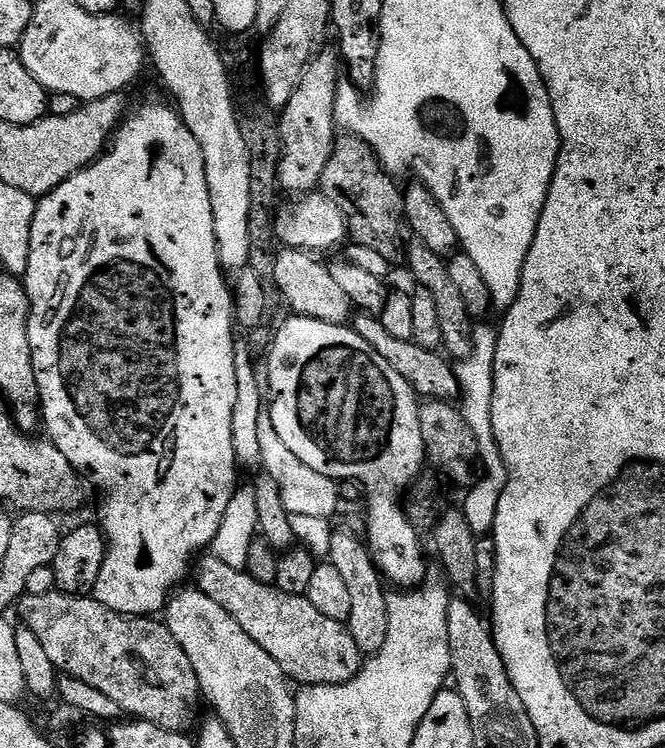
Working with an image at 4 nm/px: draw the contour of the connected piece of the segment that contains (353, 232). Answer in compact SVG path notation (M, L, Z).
M353 136L347 139L341 139L333 147L318 191L330 198L330 202L334 202L338 210L342 210L349 237L355 243L370 246L370 250L382 254L382 258L396 262L402 256L400 235L405 235L406 232L404 193L401 185L396 185L399 183L380 165L380 159L372 153L364 140Z

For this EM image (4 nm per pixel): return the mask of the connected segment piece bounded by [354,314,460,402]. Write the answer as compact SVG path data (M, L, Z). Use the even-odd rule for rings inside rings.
M357 315L354 320L354 330L368 343L370 350L374 350L395 372L402 374L402 378L406 378L406 382L412 387L417 397L425 401L456 402L460 400L460 383L456 377L455 367L439 351L426 350L418 346L413 339L393 338L386 330L386 326L382 326L380 319L373 316Z

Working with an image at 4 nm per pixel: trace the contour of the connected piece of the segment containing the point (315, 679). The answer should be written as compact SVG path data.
M211 554L204 555L199 557L194 568L195 587L206 594L206 598L218 602L218 606L250 634L250 638L278 662L289 681L296 683L297 680L300 686L345 684L360 672L362 654L341 621L318 614L307 596L287 596L271 584L250 578L247 570L226 566L226 562Z

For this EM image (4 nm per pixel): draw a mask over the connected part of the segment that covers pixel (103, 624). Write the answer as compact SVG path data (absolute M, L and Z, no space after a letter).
M51 592L50 594L27 594L20 597L18 601L18 609L20 608L20 616L23 627L34 630L38 642L42 642L42 646L46 650L50 662L54 662L54 666L66 676L76 676L82 682L86 682L86 686L94 686L94 690L102 690L102 694L106 694L106 698L110 698L114 702L118 702L121 713L130 715L129 717L136 720L145 720L147 724L158 726L167 732L183 732L189 731L188 727L192 723L195 725L196 711L202 708L202 697L200 687L198 686L198 678L194 674L194 666L190 666L190 658L186 658L186 650L182 650L182 646L178 646L178 642L174 638L174 634L170 634L167 623L161 622L159 619L149 618L146 616L123 616L117 612L111 612L106 606L102 606L94 598L81 598L78 596L67 596L64 592Z

